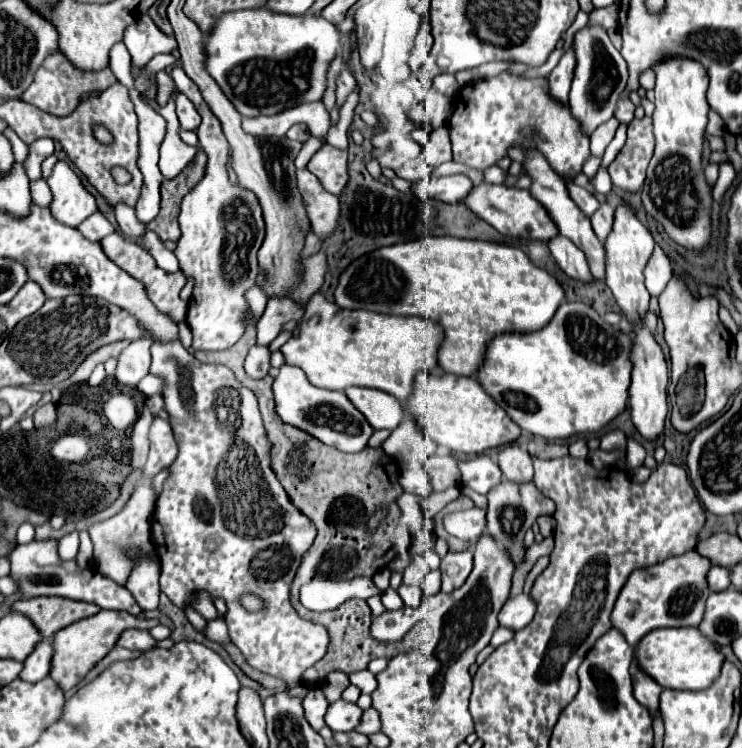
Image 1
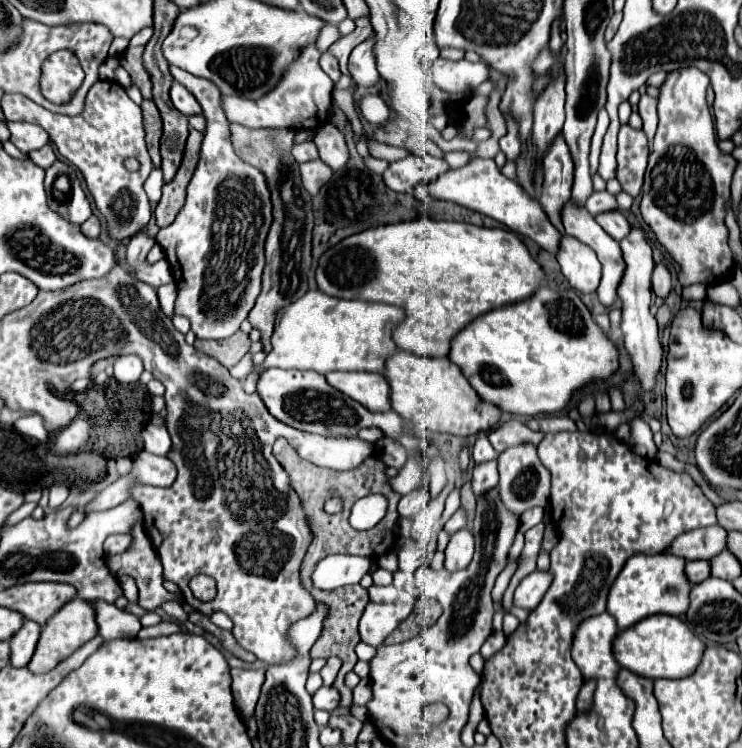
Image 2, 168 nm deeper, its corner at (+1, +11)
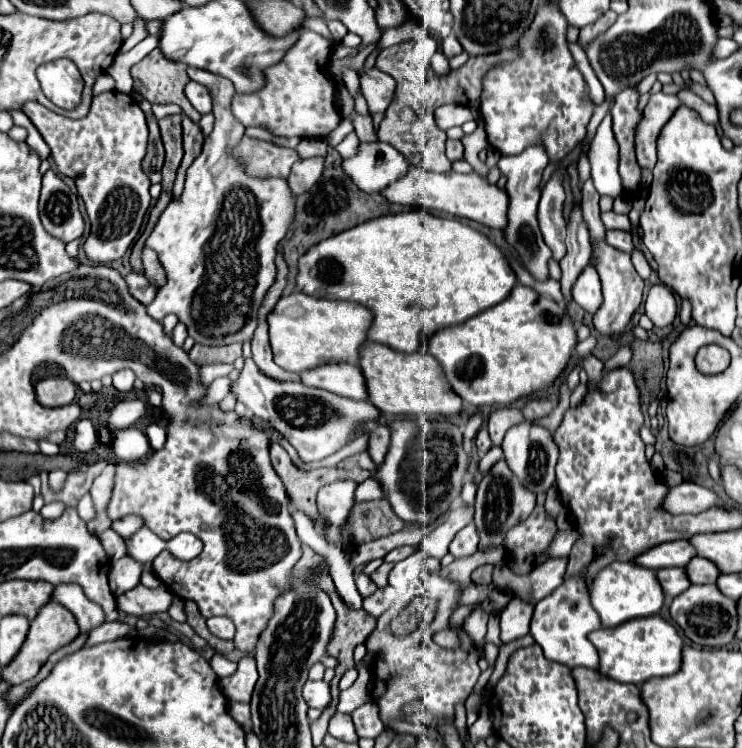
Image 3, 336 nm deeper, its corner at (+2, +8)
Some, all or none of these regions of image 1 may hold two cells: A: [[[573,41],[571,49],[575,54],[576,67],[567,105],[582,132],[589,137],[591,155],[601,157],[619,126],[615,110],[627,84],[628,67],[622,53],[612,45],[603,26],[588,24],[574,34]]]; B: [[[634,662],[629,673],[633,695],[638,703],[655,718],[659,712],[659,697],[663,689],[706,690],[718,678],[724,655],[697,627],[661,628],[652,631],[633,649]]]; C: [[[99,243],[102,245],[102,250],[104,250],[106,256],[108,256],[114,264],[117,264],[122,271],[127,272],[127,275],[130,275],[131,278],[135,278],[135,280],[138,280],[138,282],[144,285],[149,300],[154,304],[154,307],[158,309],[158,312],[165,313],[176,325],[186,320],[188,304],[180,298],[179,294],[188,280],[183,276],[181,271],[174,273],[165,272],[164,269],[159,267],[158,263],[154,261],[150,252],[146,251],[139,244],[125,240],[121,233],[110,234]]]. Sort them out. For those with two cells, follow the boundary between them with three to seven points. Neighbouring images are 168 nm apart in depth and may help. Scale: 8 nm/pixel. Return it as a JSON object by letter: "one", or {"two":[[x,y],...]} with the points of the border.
{"A":{"two":[[614,117],[604,121],[588,136]]},"B":{"two":[[634,661],[648,675],[662,689]]},"C":"one"}

